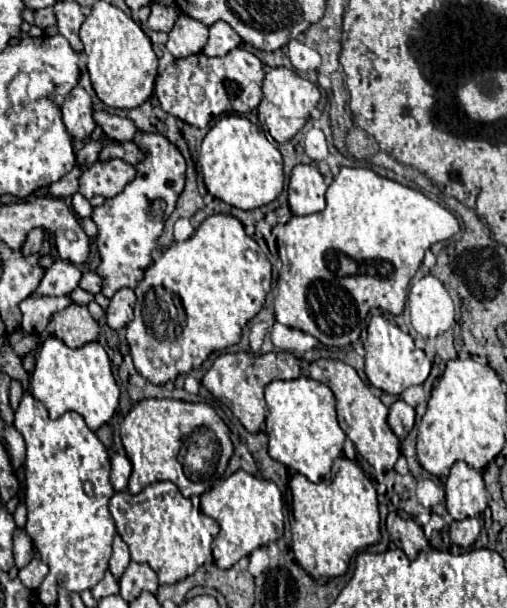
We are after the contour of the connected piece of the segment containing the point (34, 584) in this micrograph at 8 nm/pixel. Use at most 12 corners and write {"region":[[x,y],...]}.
{"region":[[32,558],[18,572],[26,588],[36,590],[48,574],[42,560]]}

